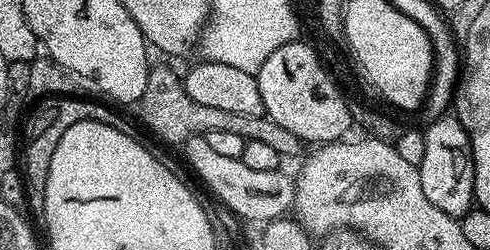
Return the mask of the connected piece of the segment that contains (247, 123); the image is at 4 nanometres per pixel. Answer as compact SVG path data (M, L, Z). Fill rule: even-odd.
M155 66L148 72L145 96L147 96L147 119L145 127L160 140L164 137L177 137L177 133L188 133L190 137L195 134L206 135L213 129L226 129L229 133L236 133L246 141L255 140L268 143L277 151L280 157L293 157L300 153L303 147L303 141L291 132L284 129L281 125L277 125L272 119L268 119L265 115L259 117L246 117L239 113L226 112L223 109L209 108L205 105L197 105L185 93L180 76L167 68ZM159 119L163 119L165 123L171 125L171 129L163 131L159 127Z

